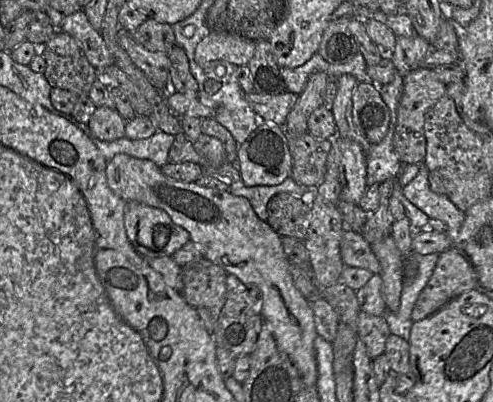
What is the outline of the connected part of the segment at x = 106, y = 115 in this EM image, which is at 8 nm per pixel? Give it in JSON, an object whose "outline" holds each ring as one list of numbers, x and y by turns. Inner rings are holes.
{"outline":[[100,106,86,125,99,140,115,141,125,137,126,122,115,109]]}

